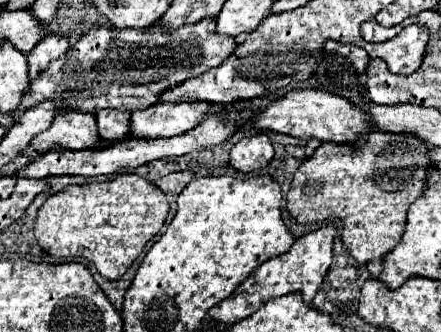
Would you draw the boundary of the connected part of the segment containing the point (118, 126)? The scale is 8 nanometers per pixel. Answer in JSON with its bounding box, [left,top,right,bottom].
[95,109,131,141]

